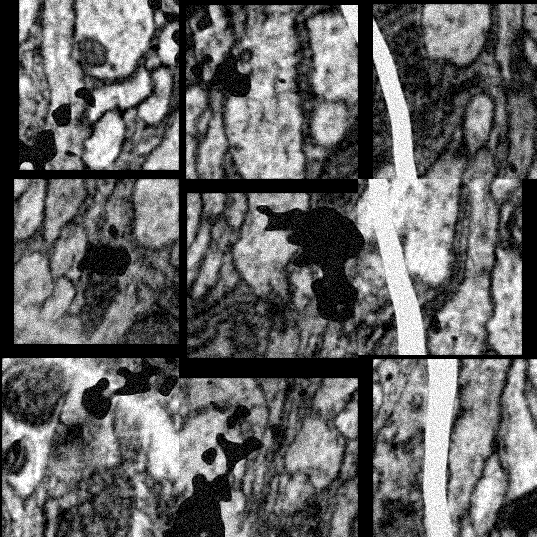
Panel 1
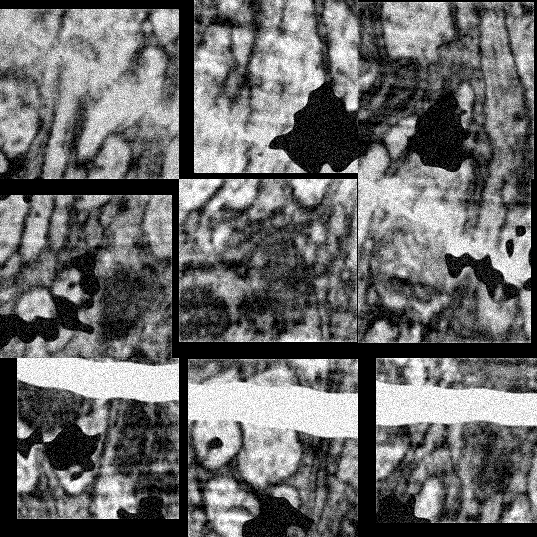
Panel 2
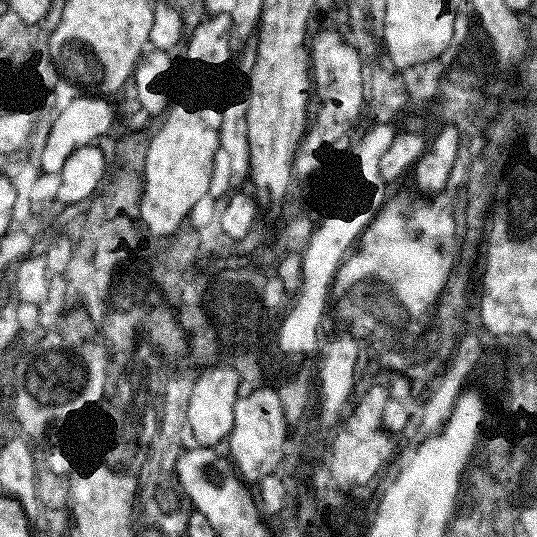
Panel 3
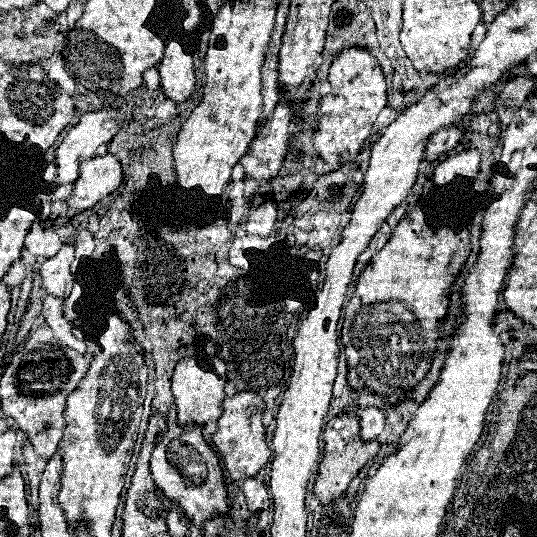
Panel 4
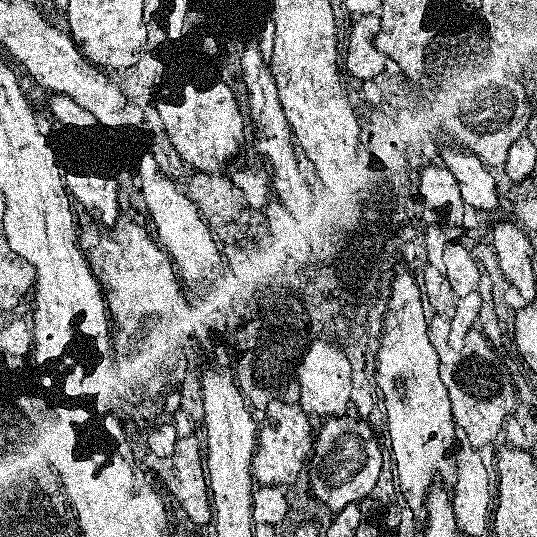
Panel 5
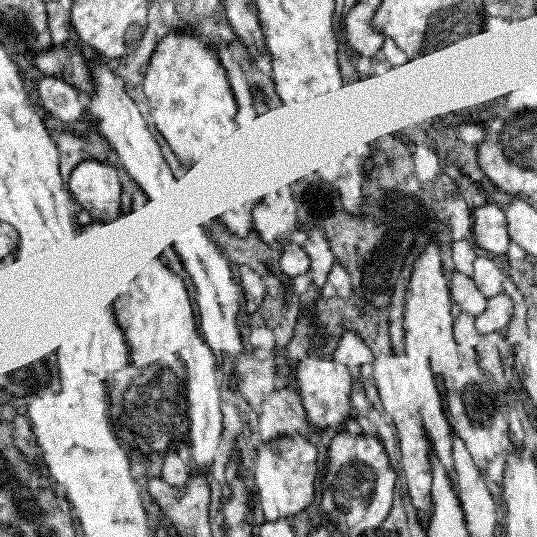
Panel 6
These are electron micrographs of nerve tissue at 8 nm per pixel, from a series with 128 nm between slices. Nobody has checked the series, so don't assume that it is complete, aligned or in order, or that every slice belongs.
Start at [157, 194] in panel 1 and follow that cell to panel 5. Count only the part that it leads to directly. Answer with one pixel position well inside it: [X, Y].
[303, 58]

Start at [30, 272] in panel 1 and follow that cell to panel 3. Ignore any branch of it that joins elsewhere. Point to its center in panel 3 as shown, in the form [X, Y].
[32, 289]

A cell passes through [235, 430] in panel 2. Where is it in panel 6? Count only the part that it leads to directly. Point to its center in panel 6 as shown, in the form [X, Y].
[323, 381]

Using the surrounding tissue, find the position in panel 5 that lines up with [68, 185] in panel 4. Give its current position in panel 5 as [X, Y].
[459, 192]

